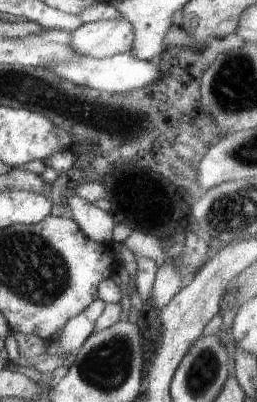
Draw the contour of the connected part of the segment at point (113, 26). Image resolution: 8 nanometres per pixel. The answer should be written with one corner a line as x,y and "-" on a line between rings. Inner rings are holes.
122,16
80,24
72,33
69,46
94,59
131,50
133,26

